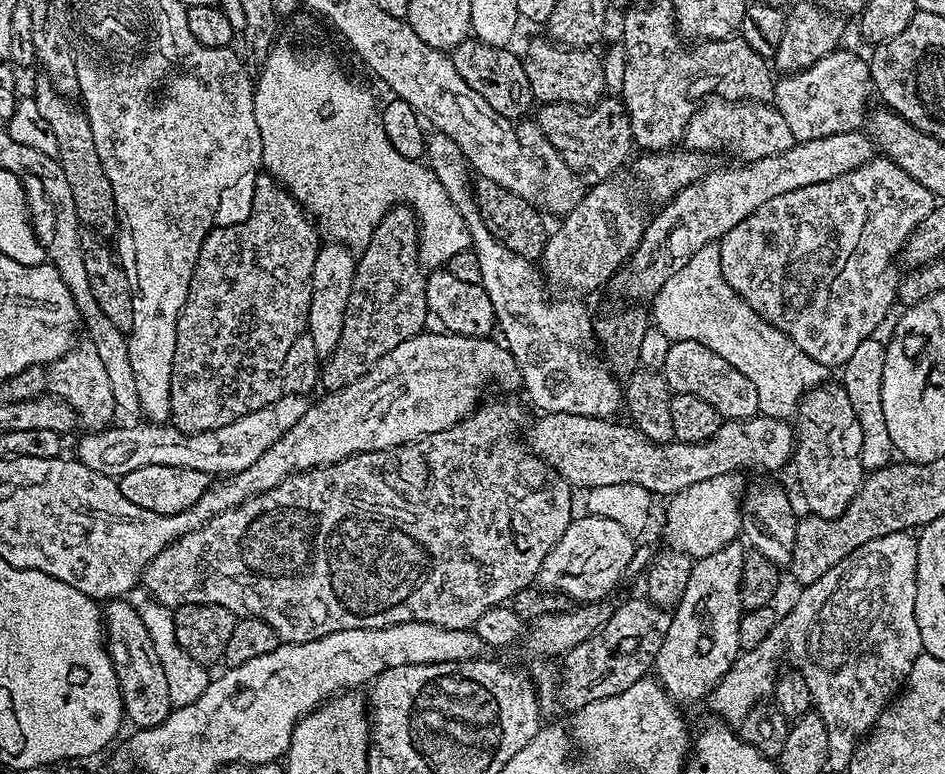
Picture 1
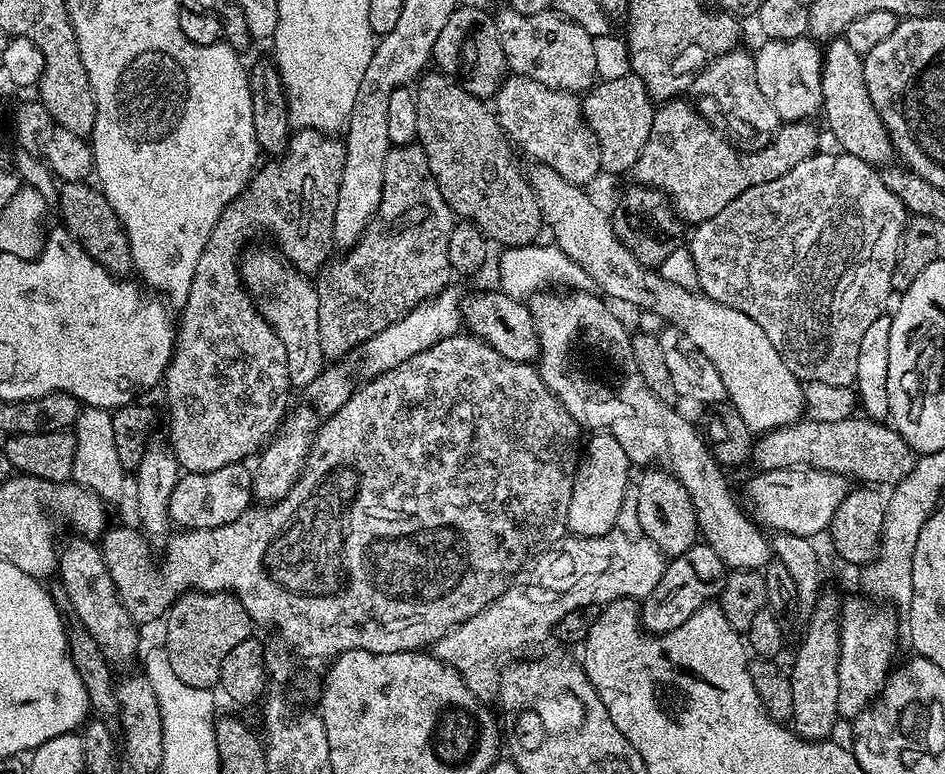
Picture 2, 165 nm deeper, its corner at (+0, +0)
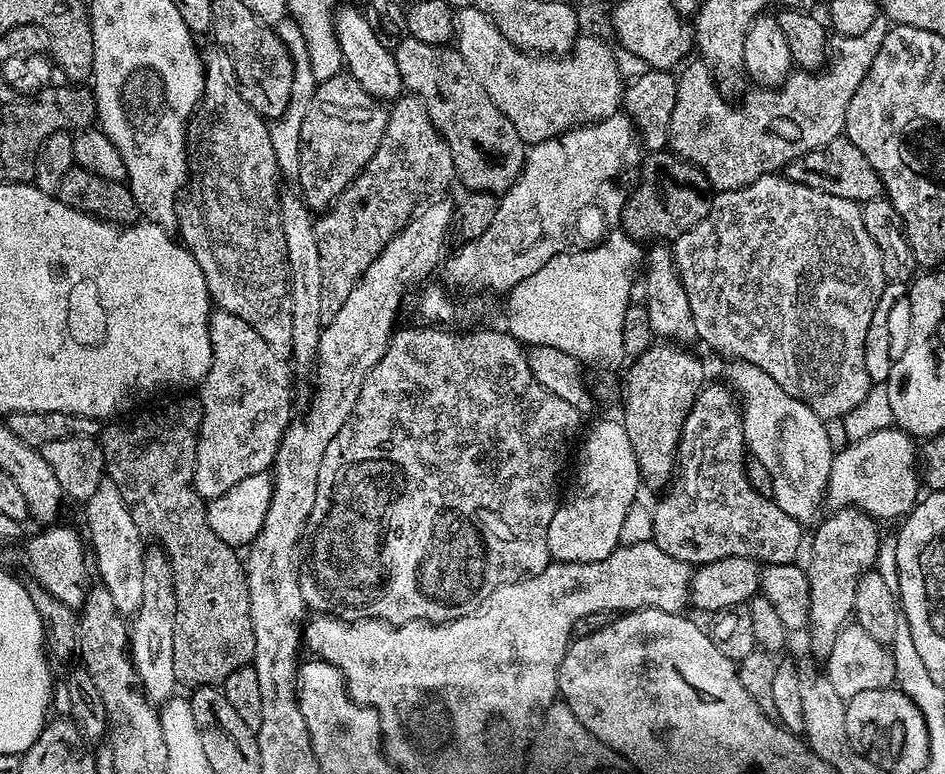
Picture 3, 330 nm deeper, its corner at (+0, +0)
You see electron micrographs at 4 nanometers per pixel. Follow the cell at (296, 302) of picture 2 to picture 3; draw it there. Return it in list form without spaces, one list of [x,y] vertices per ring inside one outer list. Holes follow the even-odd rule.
[[[223,50],[207,53],[204,60],[204,96],[200,100],[200,105],[192,114],[192,119],[188,122],[188,170],[189,177],[186,181],[186,191],[178,204],[178,236],[188,253],[198,262],[202,274],[206,278],[208,294],[213,301],[223,311],[234,314],[242,318],[245,324],[254,326],[262,338],[266,338],[269,346],[275,350],[279,356],[287,357],[292,351],[292,298],[290,296],[290,282],[288,281],[288,255],[286,254],[286,238],[282,234],[282,218],[280,217],[280,194],[282,191],[282,175],[279,166],[276,164],[274,146],[271,145],[269,125],[265,117],[259,116],[248,104],[247,95],[236,83],[236,71],[230,62],[230,58]]]

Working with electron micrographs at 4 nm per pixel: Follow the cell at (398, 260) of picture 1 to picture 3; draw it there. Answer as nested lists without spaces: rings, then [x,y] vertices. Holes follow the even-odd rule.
[[[401,94],[390,108],[388,125],[382,134],[382,142],[378,142],[378,150],[374,150],[374,158],[366,162],[366,166],[342,190],[340,197],[323,213],[324,216],[315,221],[316,237],[318,238],[318,258],[324,267],[324,285],[322,286],[322,310],[325,317],[331,318],[338,314],[342,302],[346,302],[346,294],[360,280],[360,276],[374,258],[394,238],[399,228],[404,227],[412,213],[417,211],[429,198],[435,197],[448,183],[453,183],[456,175],[454,158],[450,158],[450,146],[439,129],[434,126],[430,114],[426,114],[426,106],[422,98],[414,94]]]

